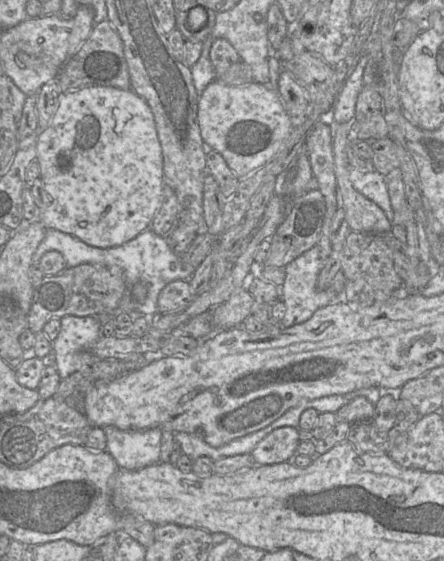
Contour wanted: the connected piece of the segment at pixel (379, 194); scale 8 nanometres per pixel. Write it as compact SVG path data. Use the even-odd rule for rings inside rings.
M350 168L349 179L353 188L377 204L385 213L388 221L393 222L394 211L391 206L385 176L377 171L361 172Z

